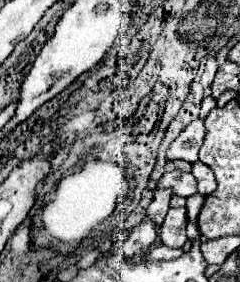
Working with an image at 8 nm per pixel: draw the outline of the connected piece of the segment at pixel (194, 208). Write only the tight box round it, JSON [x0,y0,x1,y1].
[187,193,205,221]

